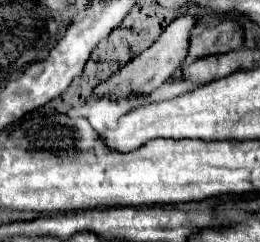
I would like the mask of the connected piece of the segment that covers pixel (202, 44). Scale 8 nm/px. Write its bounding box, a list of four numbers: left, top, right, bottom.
[186,21,244,61]

